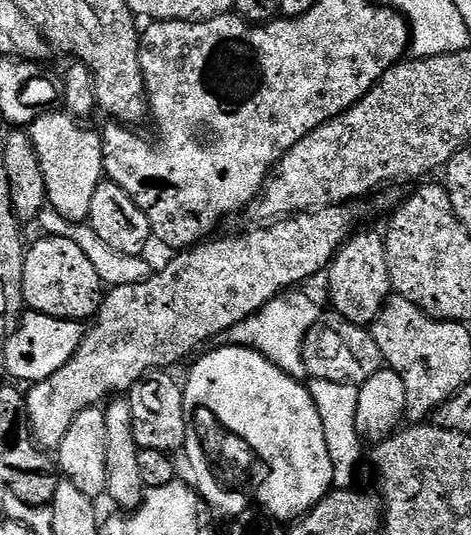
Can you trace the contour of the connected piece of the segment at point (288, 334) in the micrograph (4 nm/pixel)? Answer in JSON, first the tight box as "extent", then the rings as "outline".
{"extent":[213,291,322,382],"outline":[[[292,291],[275,297],[258,313],[236,323],[227,332],[214,337],[213,346],[244,346],[263,354],[272,363],[276,363],[290,378],[305,382],[309,378],[303,359],[303,339],[308,331],[319,321],[322,310],[317,303],[302,291]]]}

